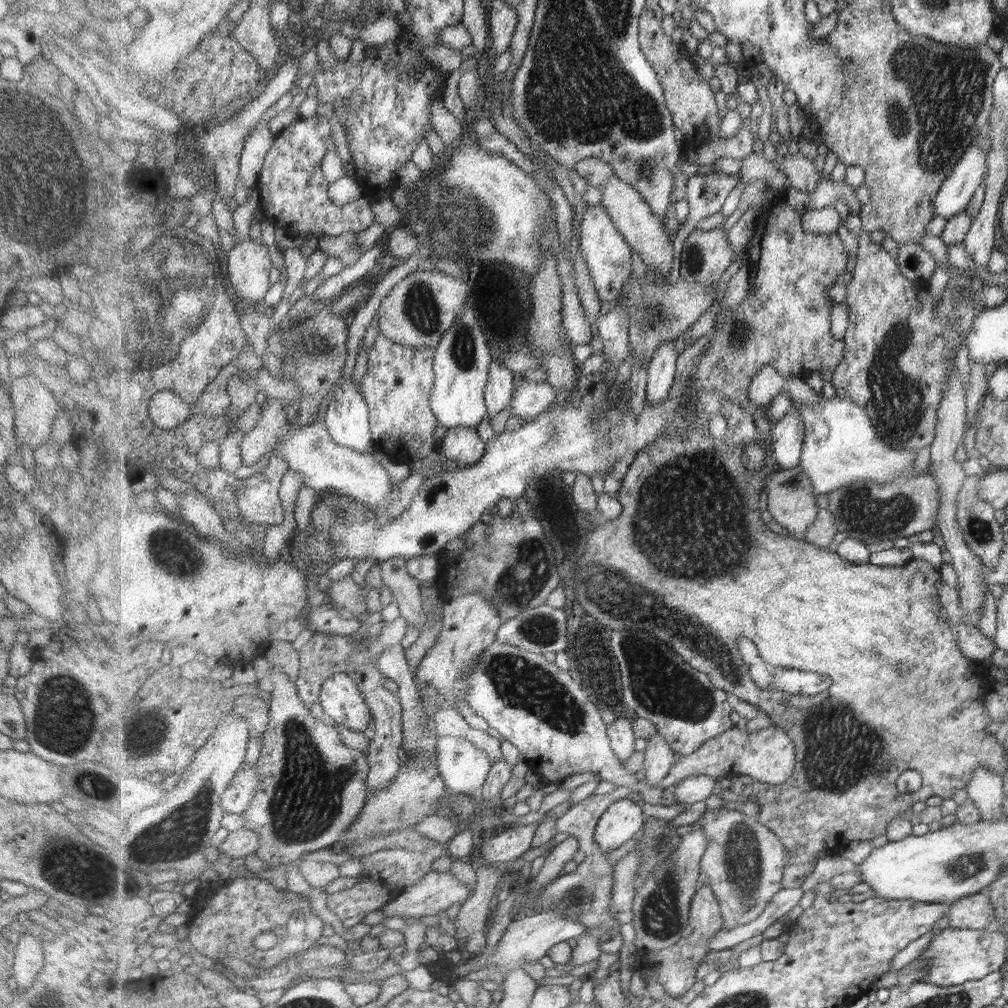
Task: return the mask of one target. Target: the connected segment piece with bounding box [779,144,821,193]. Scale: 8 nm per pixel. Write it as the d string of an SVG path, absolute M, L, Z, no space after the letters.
M783 144L780 145L782 149L782 159L779 169L788 176L790 184L798 191L815 192L819 186L819 178L821 178L821 171L817 170L813 159L807 160L802 155L795 158L787 158L784 152Z

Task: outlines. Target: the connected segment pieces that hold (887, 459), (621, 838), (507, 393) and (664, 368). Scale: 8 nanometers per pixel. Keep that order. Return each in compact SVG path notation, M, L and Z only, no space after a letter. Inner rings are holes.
M823 397L819 405L811 406L794 398L791 412L799 412L806 424L800 465L812 480L817 494L829 494L861 480L885 484L913 470L912 464L917 453L887 444L865 409L852 401Z
M619 800L603 814L594 839L603 850L614 850L629 842L643 828L647 819L639 804L633 800Z
M493 361L486 392L490 418L509 409L513 398L513 388L515 388L513 382L515 382L515 372L507 368L504 362Z
M675 342L661 344L655 351L647 368L647 405L657 406L669 398L669 390L675 386L673 382L677 376L677 358L679 358L679 352L675 348Z

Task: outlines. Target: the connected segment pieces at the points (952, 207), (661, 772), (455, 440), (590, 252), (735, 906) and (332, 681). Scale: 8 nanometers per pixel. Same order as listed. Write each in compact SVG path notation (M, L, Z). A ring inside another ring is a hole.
M981 136L961 157L952 174L945 179L934 200L936 217L949 220L966 210L988 172L988 156L982 147Z
M661 734L646 740L648 741L647 749L643 753L645 756L645 783L657 787L669 777L673 766L676 764L677 754L671 745L665 741L665 738L661 737Z
M457 427L447 430L440 447L453 464L452 467L461 468L483 459L487 445L475 427Z
M601 204L588 206L583 213L581 223L581 254L589 266L593 284L599 292L599 298L611 305L620 300L625 284L633 274L633 252L623 233L616 227L609 211Z
M729 808L705 811L697 824L708 838L702 858L702 873L709 877L710 886L720 902L725 919L723 929L740 927L757 920L766 906L781 891L785 870L786 846L757 818Z
M337 673L327 678L318 702L330 722L343 724L351 731L366 734L374 725L366 696L350 674Z

